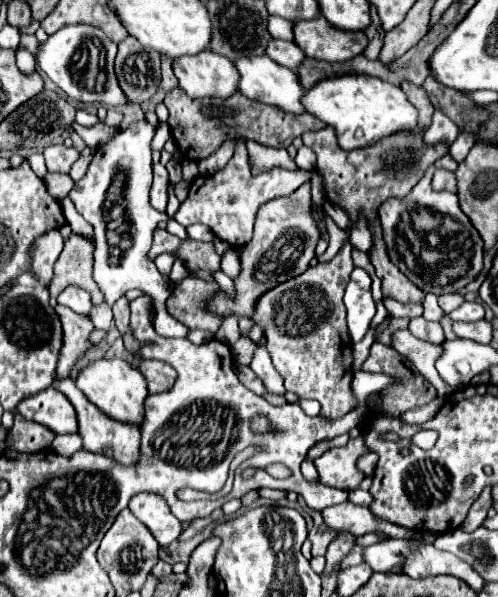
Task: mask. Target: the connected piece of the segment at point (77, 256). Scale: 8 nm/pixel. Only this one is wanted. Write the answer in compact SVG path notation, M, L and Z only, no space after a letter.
M72 235L56 261L54 277L50 283L50 295L58 297L66 285L78 285L82 289L88 289L92 295L92 303L98 305L96 285L92 279L92 261L94 261L92 243L86 241L84 237Z

